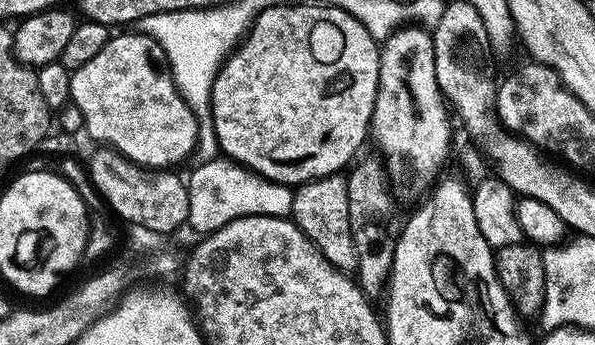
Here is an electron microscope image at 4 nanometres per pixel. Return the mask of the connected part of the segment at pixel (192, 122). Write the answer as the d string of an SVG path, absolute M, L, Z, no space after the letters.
M122 31L111 36L103 49L84 67L73 70L70 75L70 100L80 107L84 114L85 132L90 133L94 143L111 147L125 154L130 161L145 165L149 169L169 170L177 161L189 158L198 143L198 118L188 107L188 103L178 93L174 85L174 76L166 62L164 51L156 39L146 33Z

